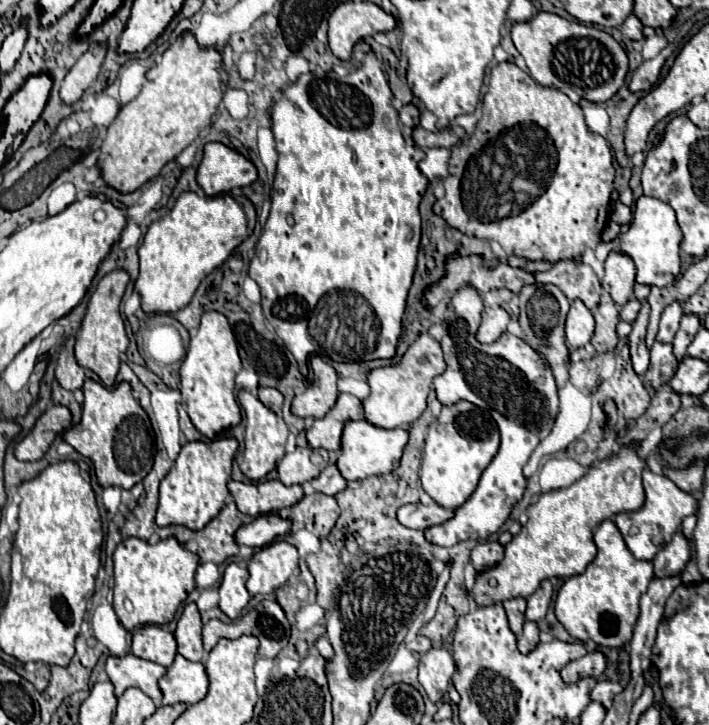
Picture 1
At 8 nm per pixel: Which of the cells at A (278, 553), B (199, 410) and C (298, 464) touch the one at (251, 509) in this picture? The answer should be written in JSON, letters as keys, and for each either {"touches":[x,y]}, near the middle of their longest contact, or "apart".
{"A":"apart","B":"apart","C":{"touches":[288,484]}}

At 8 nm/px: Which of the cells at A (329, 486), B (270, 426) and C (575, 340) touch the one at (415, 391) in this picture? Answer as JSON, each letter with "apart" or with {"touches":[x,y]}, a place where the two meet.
{"A":"apart","B":"apart","C":"apart"}

